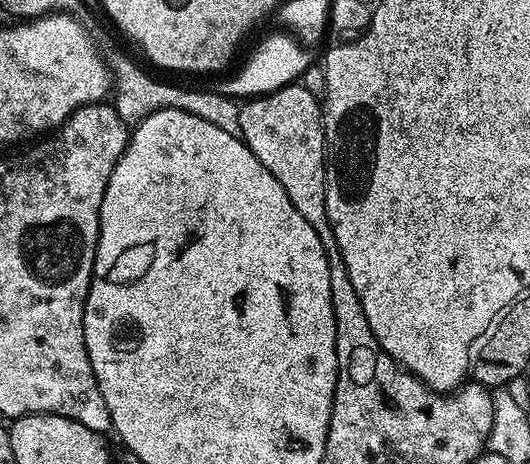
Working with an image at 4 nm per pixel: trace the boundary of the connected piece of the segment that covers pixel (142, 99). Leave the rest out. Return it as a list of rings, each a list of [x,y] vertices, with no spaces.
[[[108,54],[106,58],[109,71],[114,79],[114,105],[118,116],[125,124],[135,124],[154,112],[163,110],[181,110],[207,120],[222,132],[230,132],[230,136],[240,137],[242,120],[240,119],[241,103],[237,99],[221,94],[219,89],[191,90],[188,86],[171,86],[168,82],[159,82],[151,78],[140,66],[135,66],[124,54]]]

